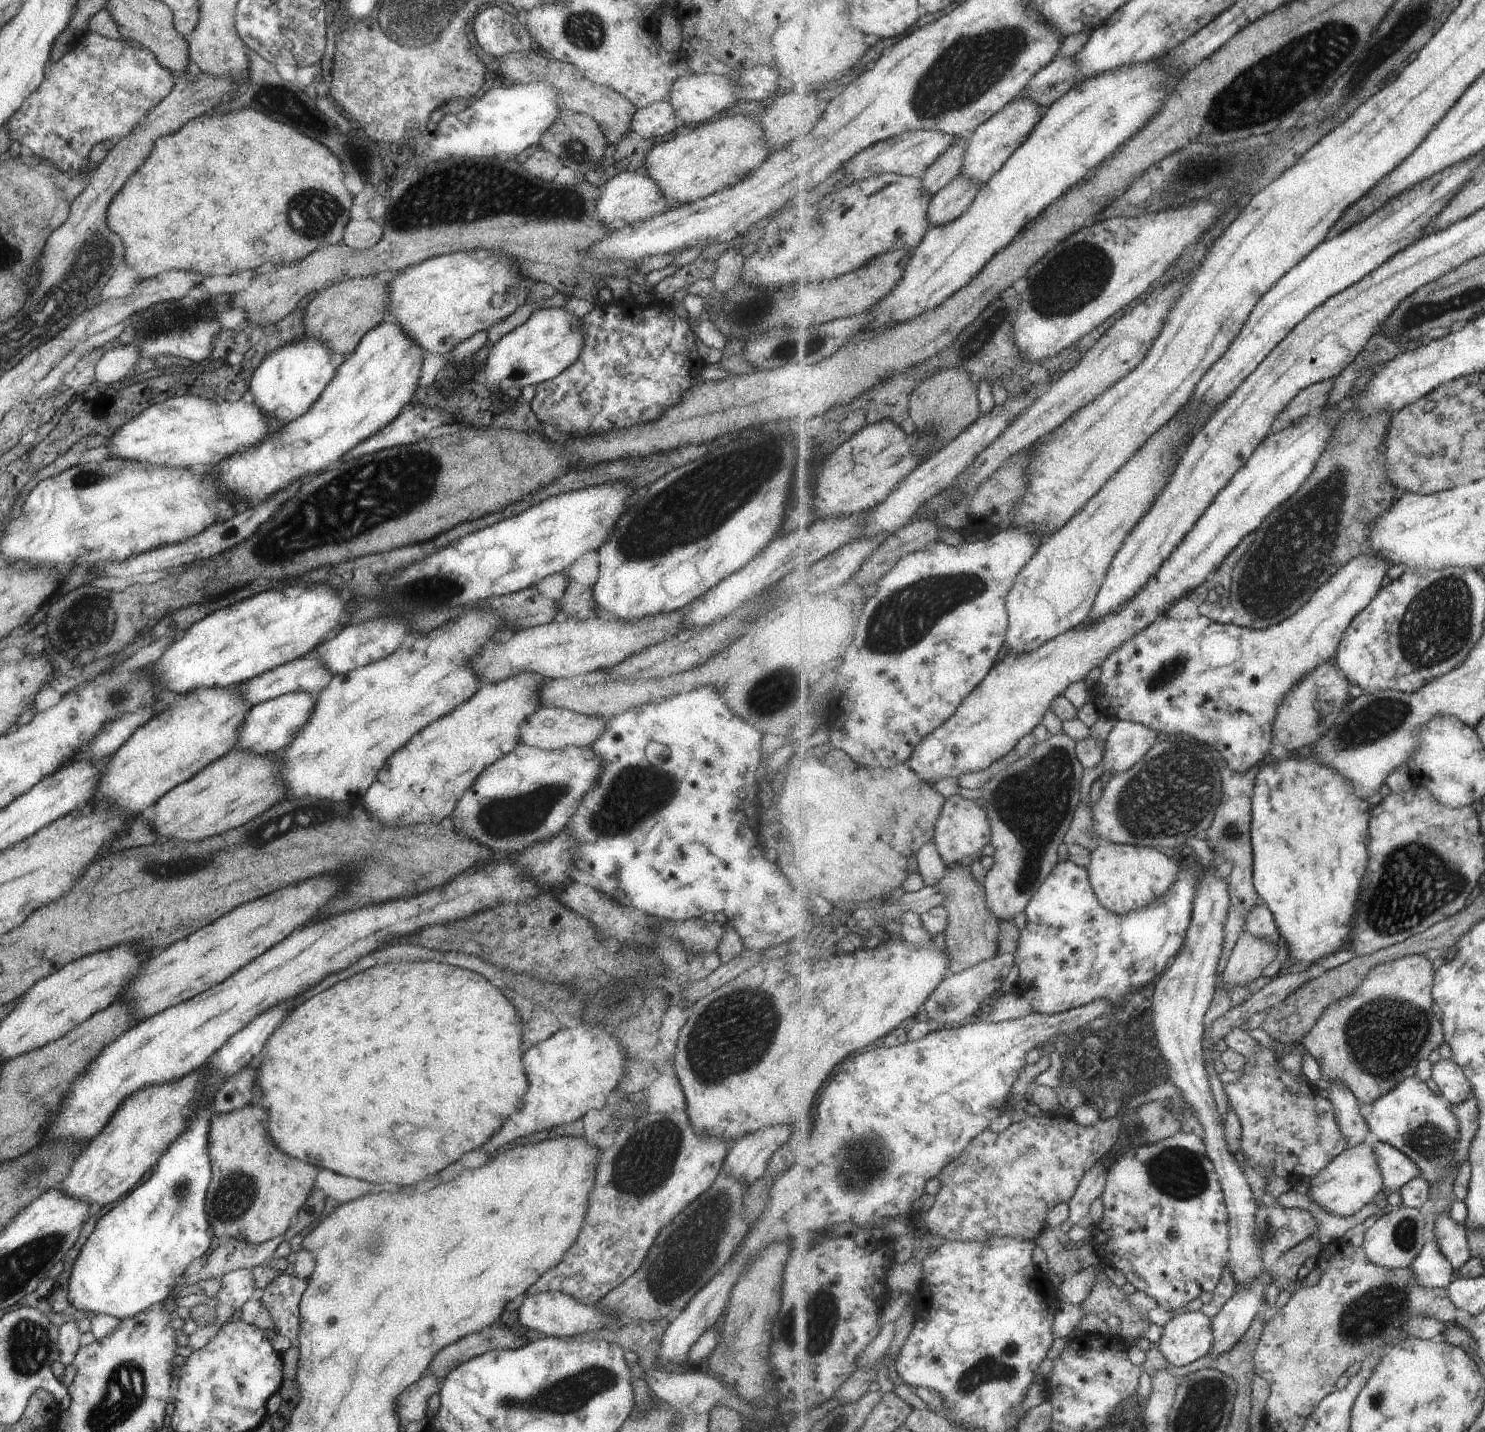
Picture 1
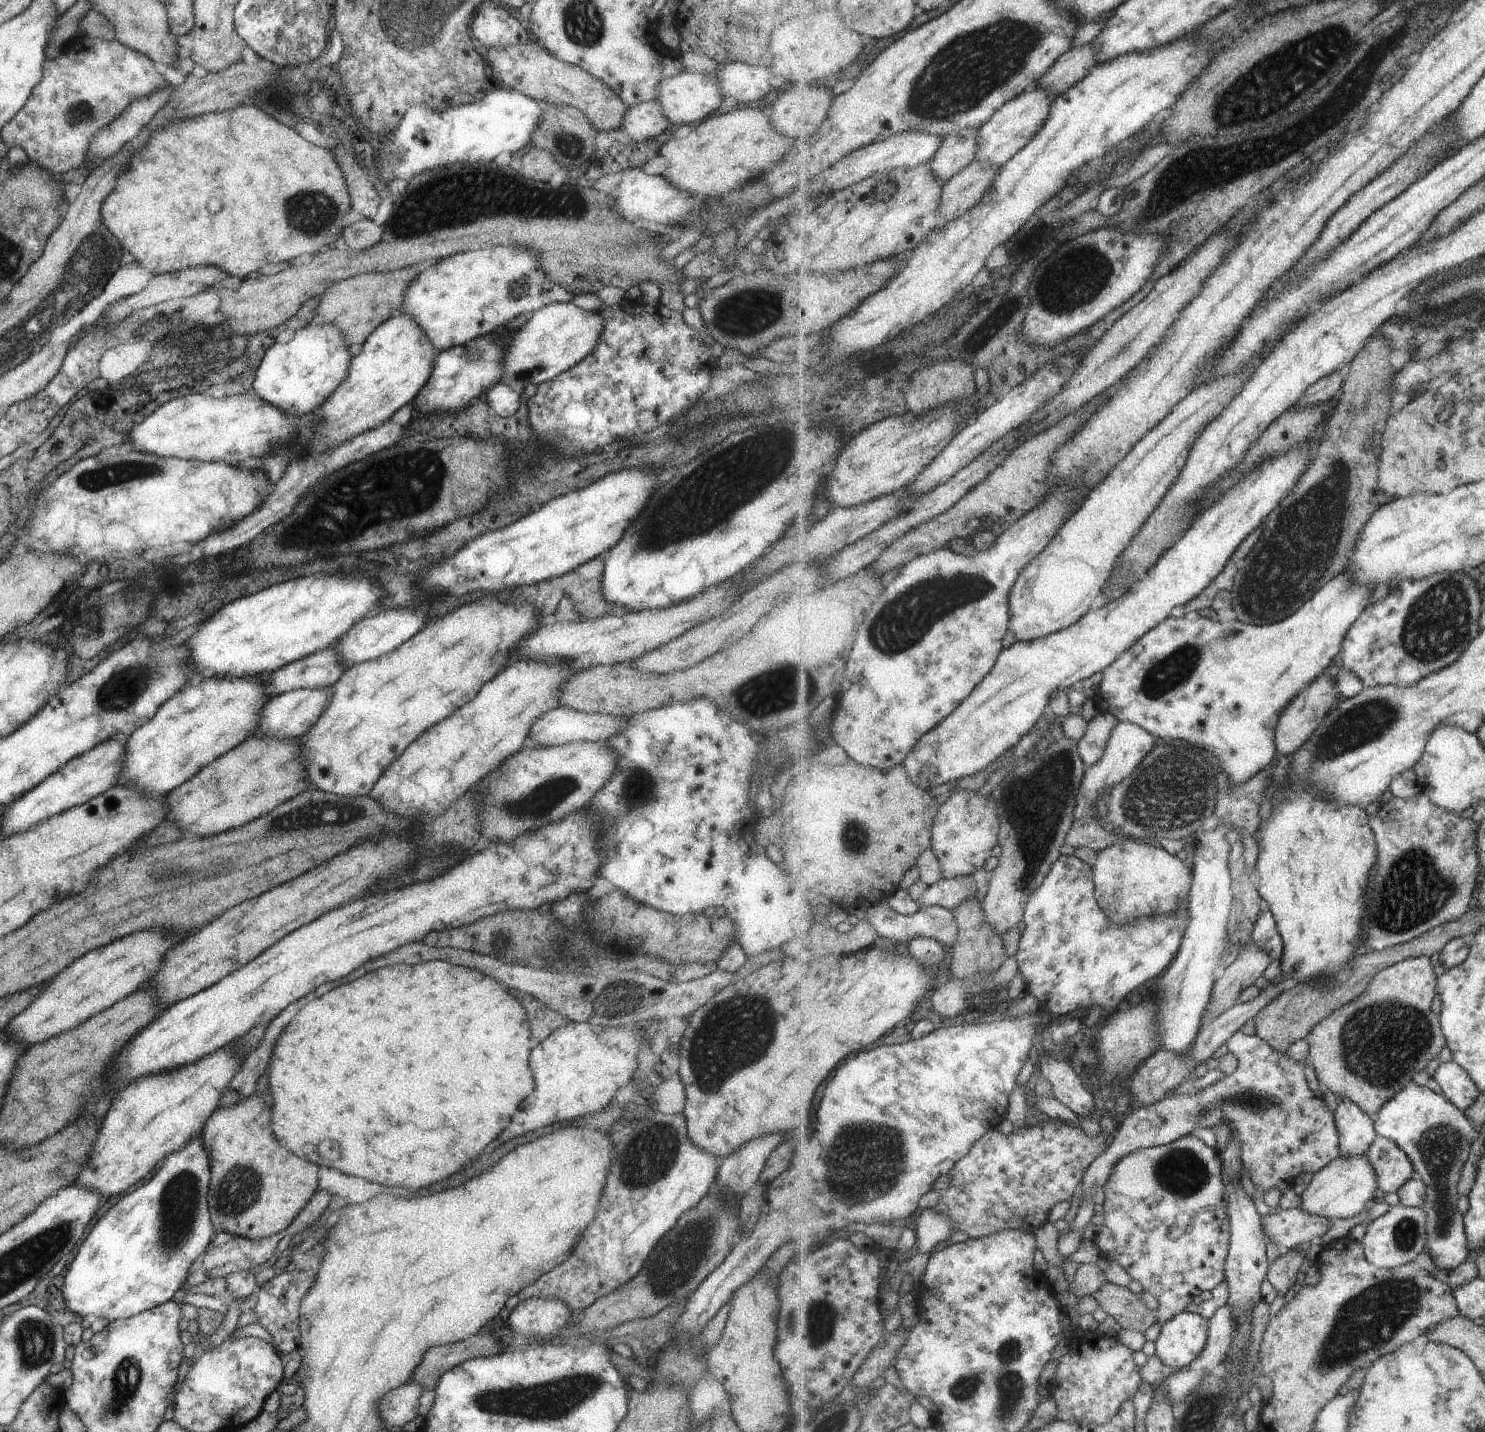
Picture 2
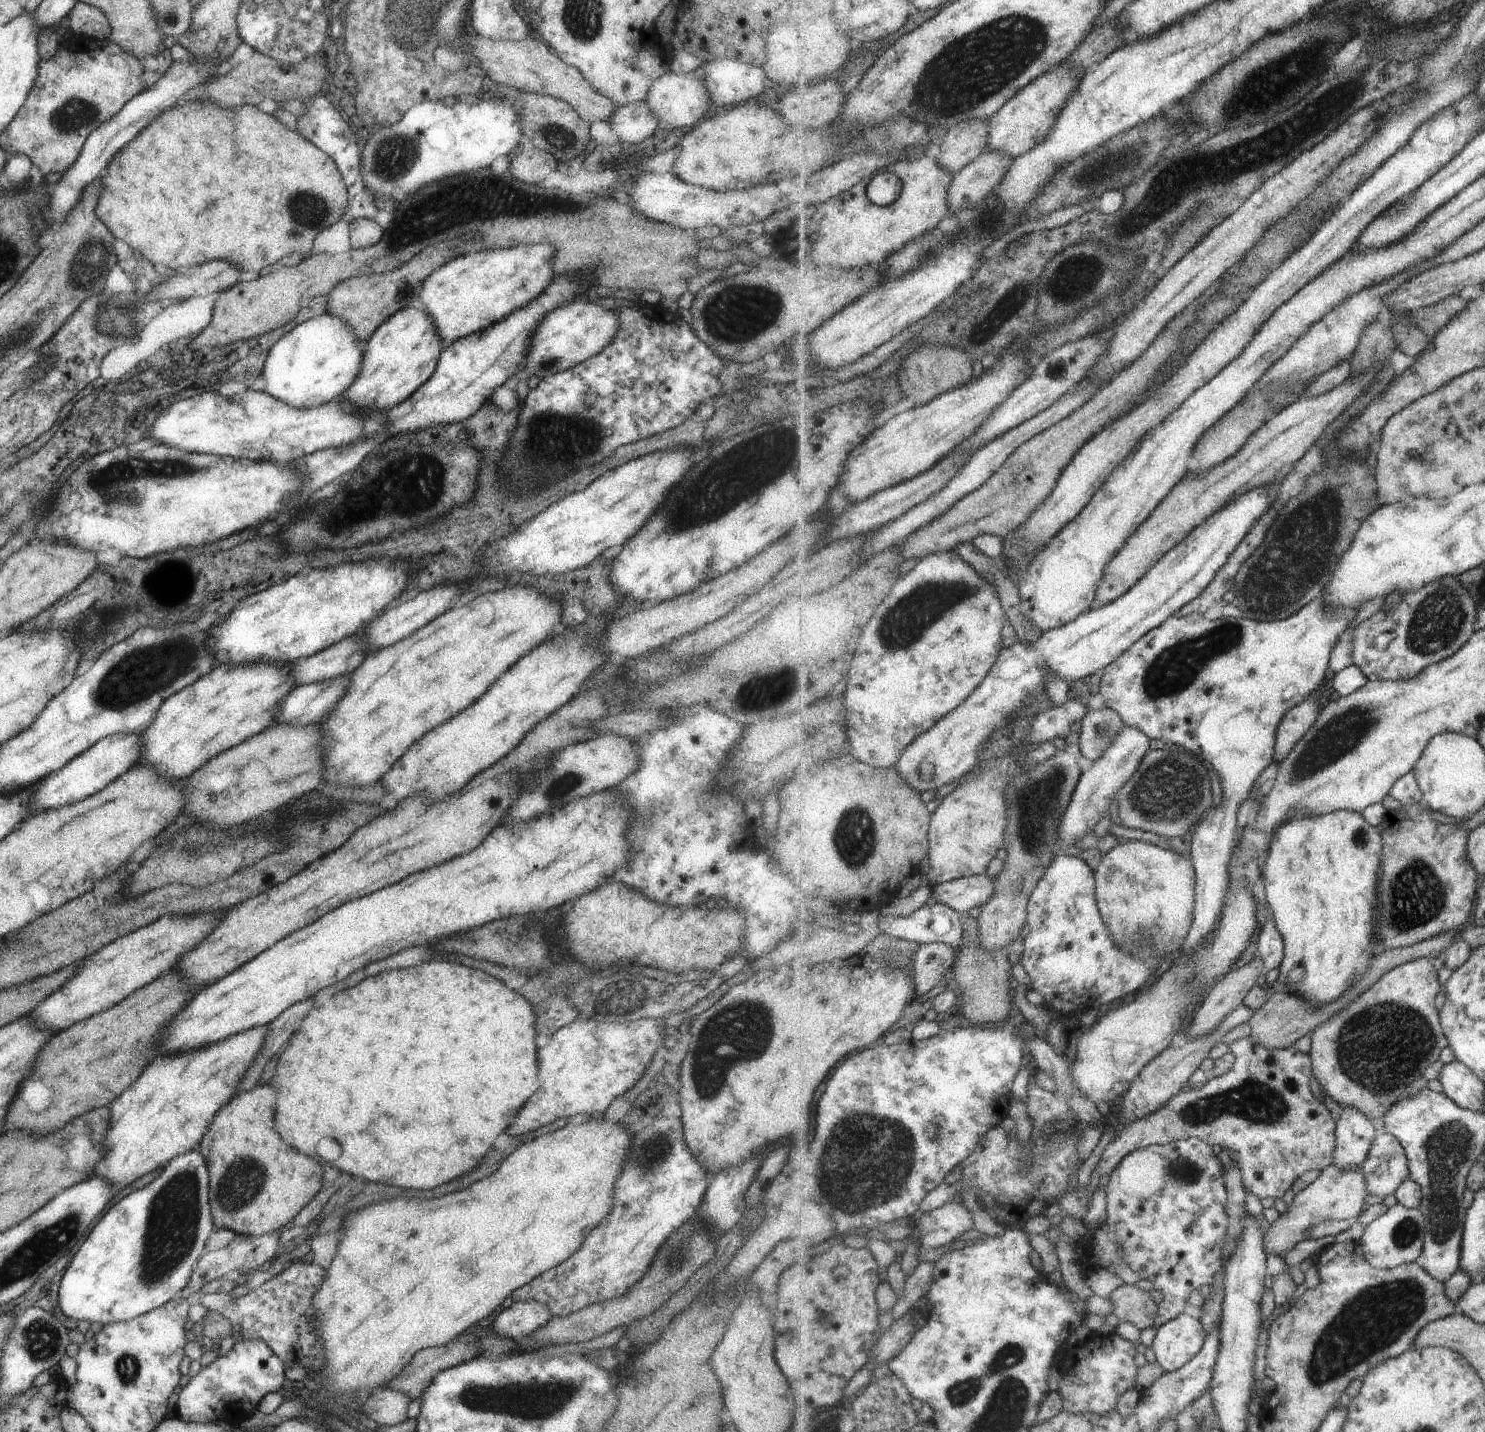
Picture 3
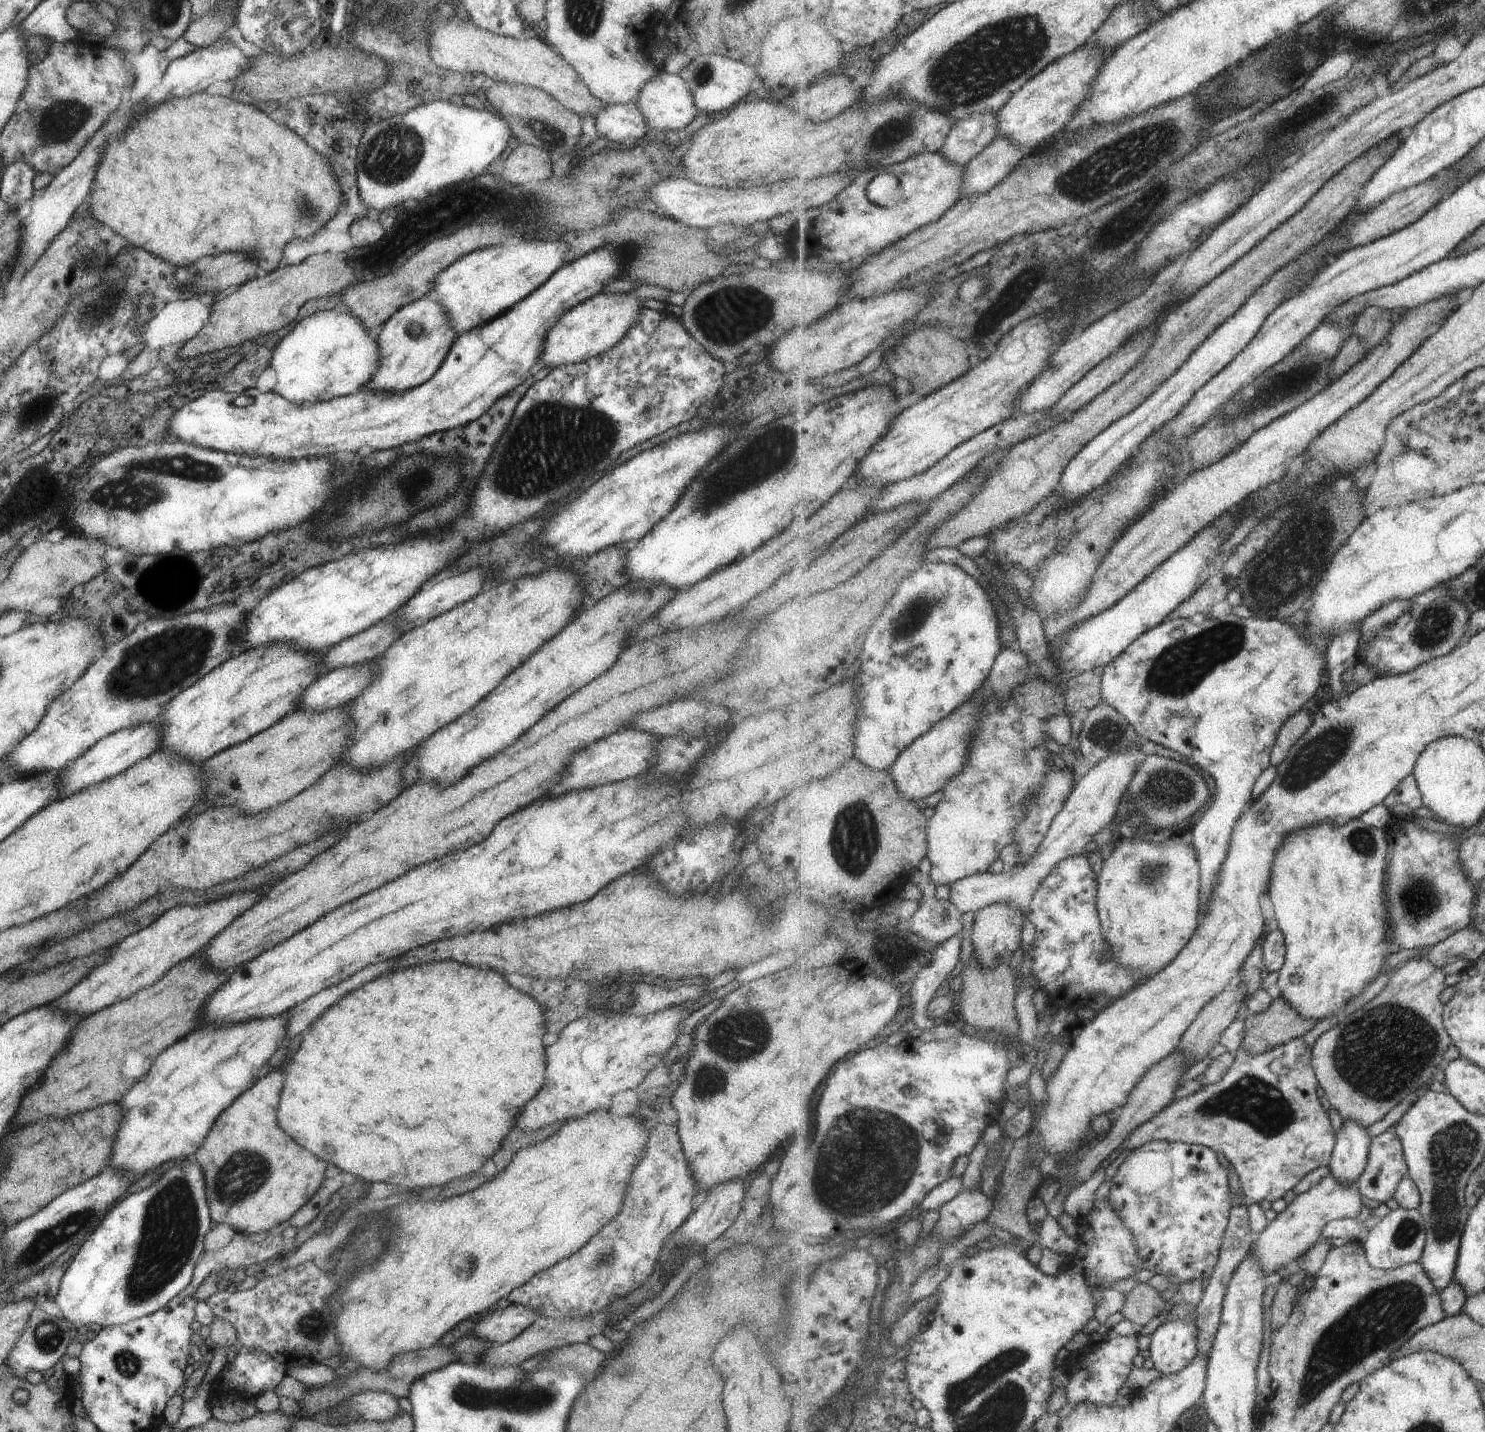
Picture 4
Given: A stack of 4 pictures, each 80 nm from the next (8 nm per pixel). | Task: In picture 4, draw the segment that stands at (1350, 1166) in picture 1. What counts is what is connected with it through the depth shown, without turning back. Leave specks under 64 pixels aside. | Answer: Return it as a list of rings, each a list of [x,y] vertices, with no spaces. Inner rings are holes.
[[[1331,1172],[1309,1191],[1294,1196],[1285,1210],[1259,1233],[1252,1246],[1251,1253],[1260,1262],[1265,1276],[1277,1273],[1281,1268],[1292,1269],[1297,1258],[1303,1258],[1309,1249],[1318,1246],[1324,1228],[1330,1222],[1359,1216],[1365,1205],[1363,1198],[1359,1186],[1343,1185]]]

